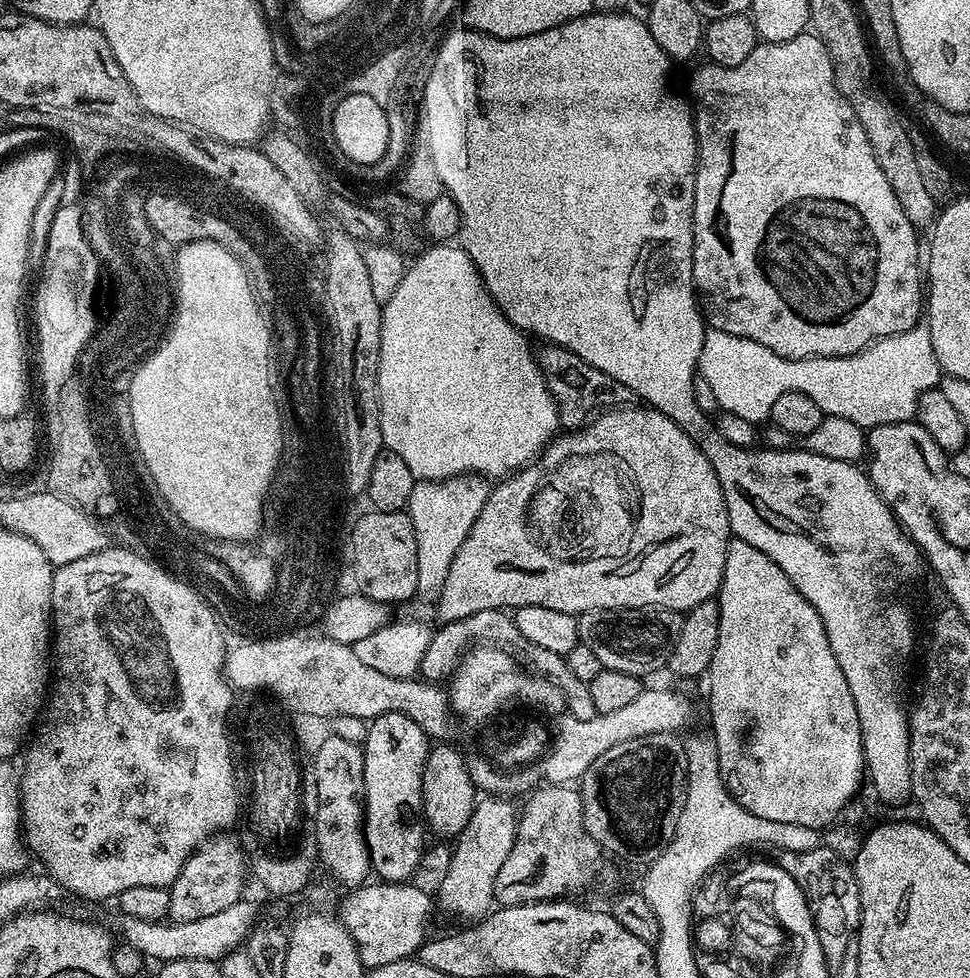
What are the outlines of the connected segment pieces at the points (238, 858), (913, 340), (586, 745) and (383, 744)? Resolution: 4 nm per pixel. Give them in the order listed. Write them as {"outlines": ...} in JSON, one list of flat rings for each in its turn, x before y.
{"outlines":[[[213,834,196,845,192,857,182,866,170,889,170,910,167,919,173,924,195,922,210,914,219,914,234,906,245,895,246,857,241,841,232,834]],[[918,323,898,335,881,337,864,350,868,354,868,364,860,364,860,426,871,430,878,425,912,420,916,415,917,402,921,394,937,387,942,378,942,369,937,362,937,355,934,354,927,323]],[[645,687,634,698,634,702,613,710,611,714,605,716,597,715,590,722,582,722,565,718,560,724,560,729,555,730,554,739,543,757,544,776,549,785,568,786,573,782,579,781,585,770,601,754,606,754,610,746,618,746,627,740,642,738,650,734,662,734,670,732,679,733,679,728,684,728,690,723,692,716,688,713,688,708,684,705,684,700,676,692,667,692,664,688]],[[387,712,376,717,368,724,368,737,363,742,364,752,364,837,368,847,368,859,373,873,381,881,404,882,420,864,420,851,424,848,426,821,422,815,424,799,422,798,422,778,424,763,428,757,430,738,406,714]]]}

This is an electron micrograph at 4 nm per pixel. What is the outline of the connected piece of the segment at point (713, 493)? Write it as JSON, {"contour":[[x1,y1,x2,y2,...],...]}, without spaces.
{"contour":[[625,406,605,410,587,425,592,431,595,448,612,448,620,452,632,468,636,468,636,480,644,491,644,517,640,520,640,532,636,532,636,544,625,560,613,564,584,564,569,566,551,564,539,548,527,541,524,533,522,509,526,502,524,492,512,487,508,478,489,491,482,514,476,516,466,542,458,546,458,554,450,562,446,582,438,593,440,620,461,620,478,610,515,610,530,606,546,606,550,610,562,610,579,614,595,608,669,608,672,612,687,613,689,608,713,599,720,591,726,566,726,550,730,539,728,511,710,458,666,414,647,406]]}

